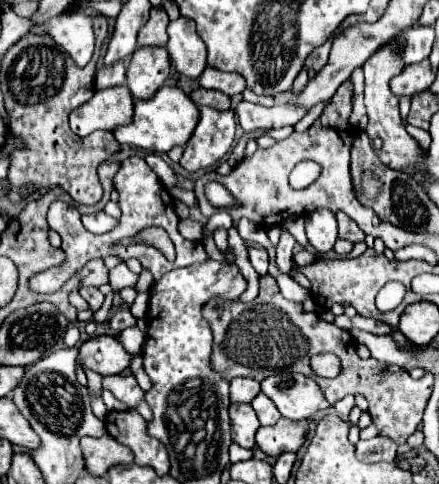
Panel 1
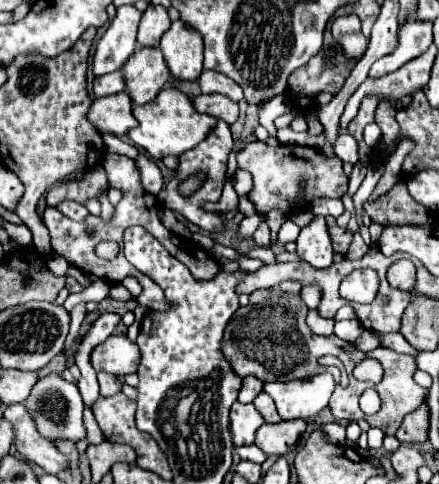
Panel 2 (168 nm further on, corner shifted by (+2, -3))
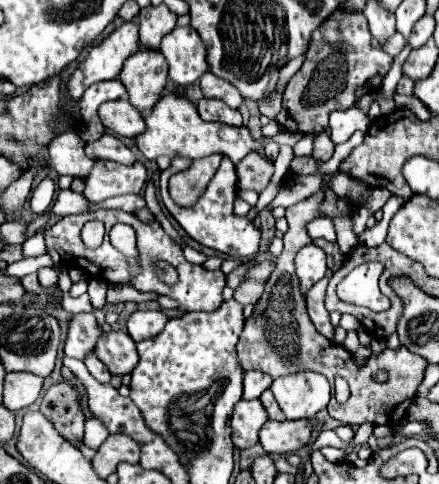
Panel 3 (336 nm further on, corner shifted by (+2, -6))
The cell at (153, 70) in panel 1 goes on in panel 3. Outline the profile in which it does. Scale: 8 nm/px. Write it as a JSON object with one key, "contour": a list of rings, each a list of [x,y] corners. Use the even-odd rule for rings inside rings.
{"contour":[[[140,48],[124,62],[120,80],[128,90],[130,104],[146,114],[160,100],[168,80],[168,64],[160,50]]]}

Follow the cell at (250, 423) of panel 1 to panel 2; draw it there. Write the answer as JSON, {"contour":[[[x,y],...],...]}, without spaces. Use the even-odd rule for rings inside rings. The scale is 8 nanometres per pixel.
{"contour":[[[234,403],[230,409],[230,433],[232,433],[232,443],[236,447],[240,445],[252,445],[254,443],[254,435],[258,431],[258,427],[264,423],[262,415],[258,413],[258,409],[250,403],[250,405],[242,405],[242,403]]]}

